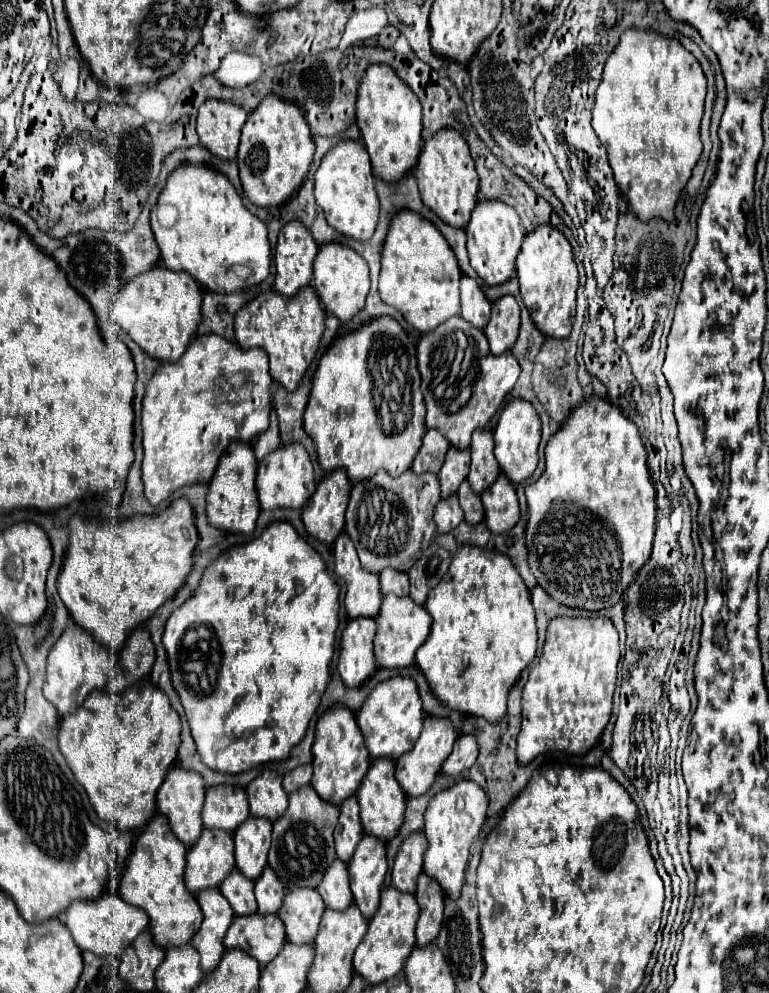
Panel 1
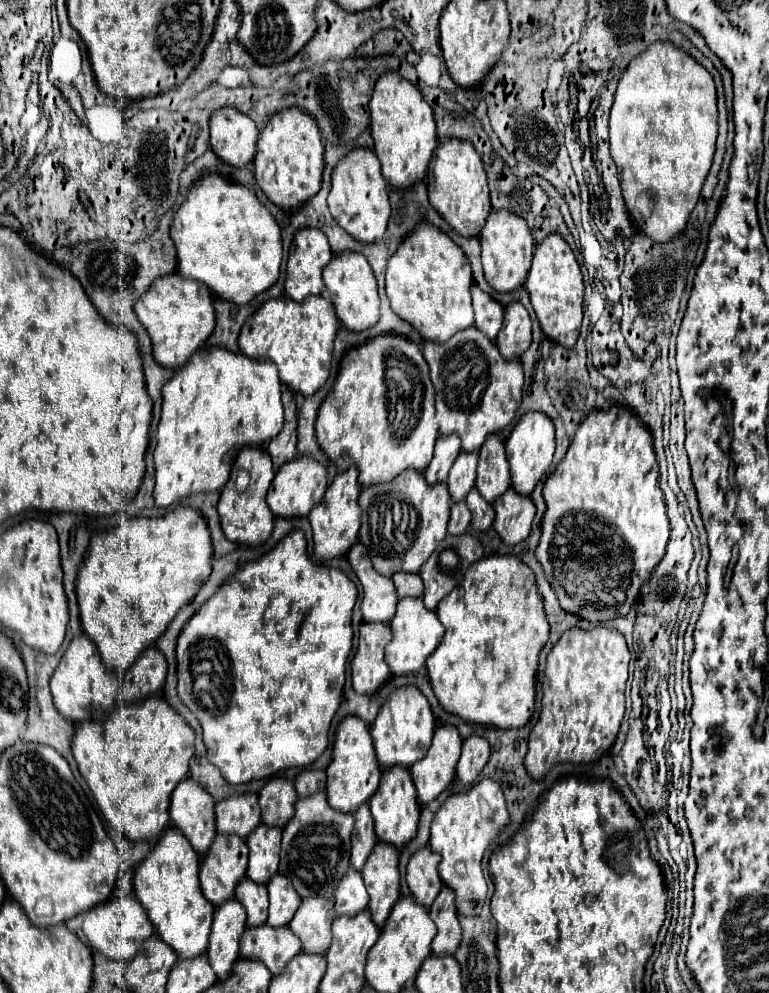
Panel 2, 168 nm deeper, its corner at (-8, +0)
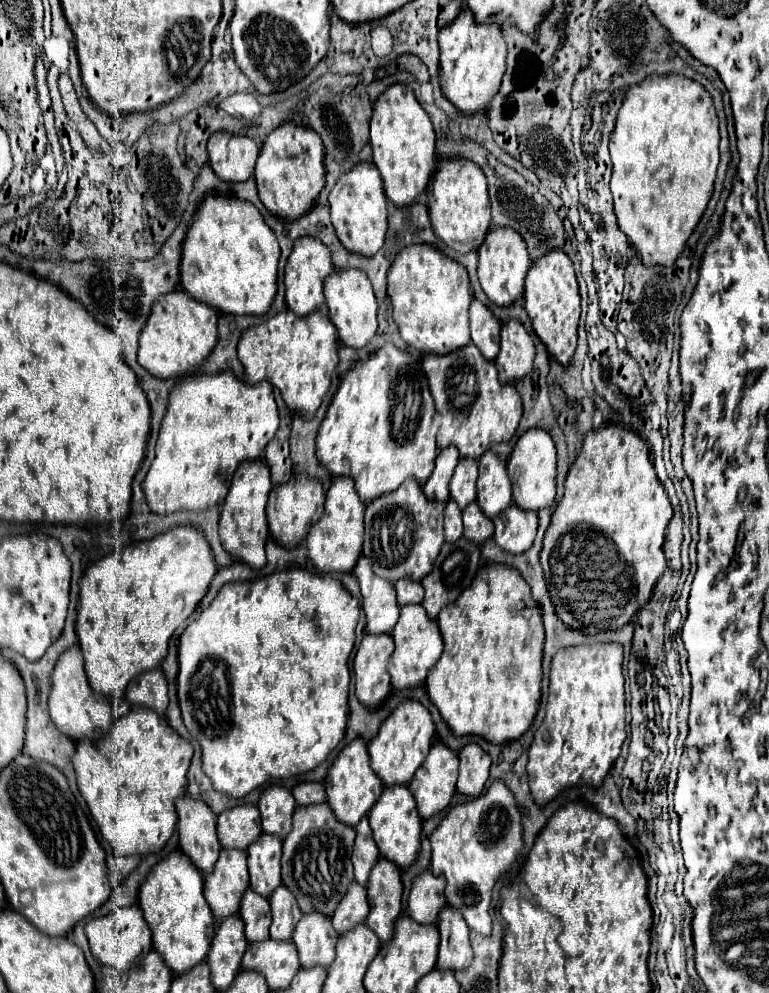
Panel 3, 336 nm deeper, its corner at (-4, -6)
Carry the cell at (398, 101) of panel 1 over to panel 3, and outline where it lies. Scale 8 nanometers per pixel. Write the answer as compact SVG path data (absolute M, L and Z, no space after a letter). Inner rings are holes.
M393 84L379 96L371 118L371 146L373 162L381 172L387 198L397 208L413 204L417 196L427 188L435 172L437 158L431 118L407 84Z

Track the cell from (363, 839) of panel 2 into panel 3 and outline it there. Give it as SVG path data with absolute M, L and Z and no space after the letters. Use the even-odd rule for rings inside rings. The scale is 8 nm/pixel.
M367 818L361 820L361 824L357 824L355 830L357 830L357 838L355 838L355 848L353 848L353 856L351 856L353 866L355 866L355 880L359 884L367 884L369 872L379 860L379 850L375 846Z

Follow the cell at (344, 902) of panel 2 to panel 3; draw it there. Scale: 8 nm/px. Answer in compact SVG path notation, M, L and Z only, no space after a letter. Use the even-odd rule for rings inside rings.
M353 882L349 886L349 892L345 894L345 900L341 900L341 904L337 906L331 922L333 922L333 928L337 930L337 934L345 934L351 928L355 928L357 924L363 924L367 914L369 914L367 890L361 884Z

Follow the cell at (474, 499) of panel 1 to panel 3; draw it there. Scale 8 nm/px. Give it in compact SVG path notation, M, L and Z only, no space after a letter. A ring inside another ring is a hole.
M475 502L469 508L463 510L463 526L465 526L463 536L467 540L471 540L473 544L479 544L479 546L485 544L493 536L493 532L495 532L493 522L483 516L481 508Z

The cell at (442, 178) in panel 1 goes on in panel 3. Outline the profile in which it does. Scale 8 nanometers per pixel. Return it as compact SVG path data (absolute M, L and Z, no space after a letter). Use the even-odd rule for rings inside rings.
M441 160L429 192L429 216L435 234L459 254L477 250L491 222L491 202L487 192L487 180L481 168L469 160Z

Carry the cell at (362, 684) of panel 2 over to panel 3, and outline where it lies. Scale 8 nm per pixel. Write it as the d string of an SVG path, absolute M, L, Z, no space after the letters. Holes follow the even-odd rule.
M367 634L357 650L355 670L355 694L367 708L377 708L391 692L387 662L395 650L389 634Z

